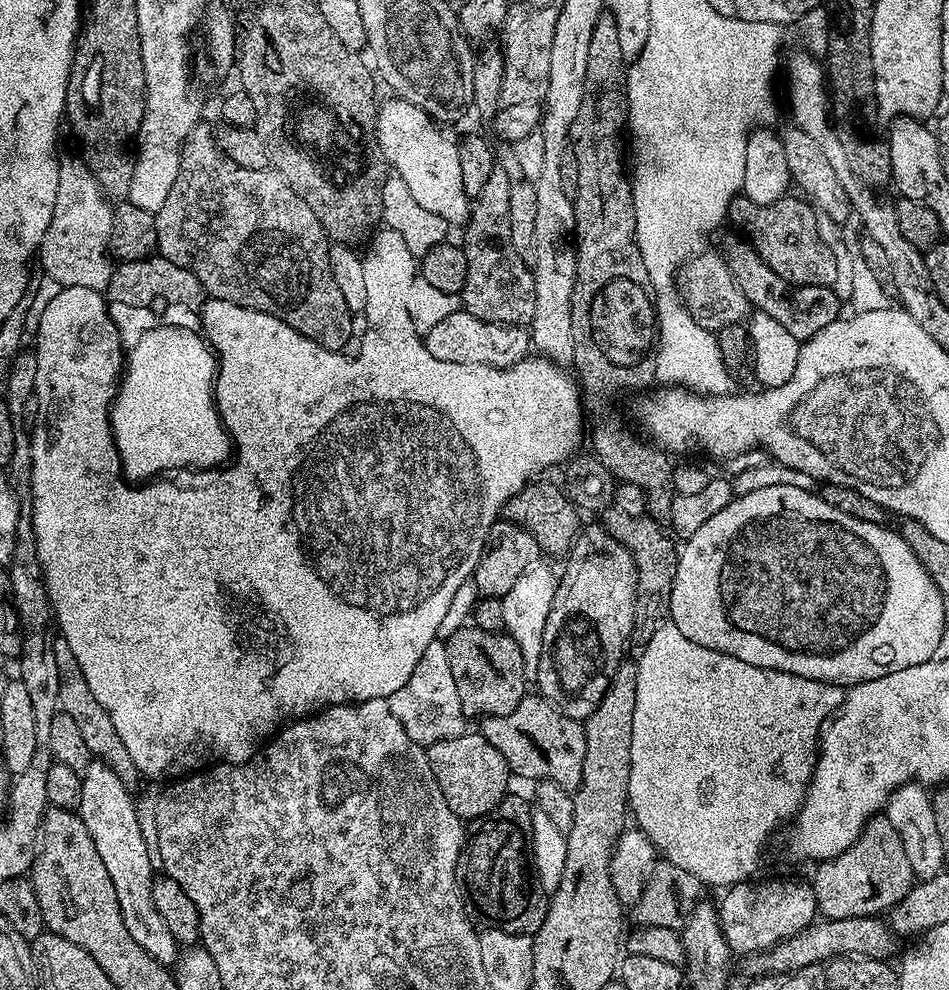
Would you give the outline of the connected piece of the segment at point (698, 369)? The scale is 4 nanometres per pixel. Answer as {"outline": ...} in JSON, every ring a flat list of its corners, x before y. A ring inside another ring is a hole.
{"outline":[[657,295,656,318,658,321,658,358,656,375,672,386,683,386,701,394,724,394,734,384,722,362,720,341,708,329,698,326,687,310,685,301,671,300,668,296]]}

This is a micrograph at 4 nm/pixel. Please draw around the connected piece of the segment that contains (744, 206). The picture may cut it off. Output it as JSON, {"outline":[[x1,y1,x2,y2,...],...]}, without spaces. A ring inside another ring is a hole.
{"outline":[[738,194,730,202,727,219,733,220,745,232,741,233,750,241,762,262,786,283,832,286,836,274,835,255,830,252,826,242,818,238,815,222,817,210,807,199,795,195,789,194,778,202,758,206,758,202,750,202,750,198]]}

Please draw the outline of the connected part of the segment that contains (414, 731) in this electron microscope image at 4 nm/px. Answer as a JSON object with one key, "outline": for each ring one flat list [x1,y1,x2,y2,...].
{"outline":[[443,639,432,640,430,646,426,646,426,654,418,658,414,674,406,678,406,686,402,686,402,690,394,690,387,701,394,718,402,722,402,730,410,734,415,744,427,746,451,736,461,736,466,731,466,717,460,710,458,686,454,686,454,674,450,670,450,658,446,658]]}

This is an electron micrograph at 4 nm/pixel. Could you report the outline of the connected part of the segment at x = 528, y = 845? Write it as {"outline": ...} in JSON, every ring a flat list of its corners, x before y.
{"outline":[[509,794,502,802,498,802,498,806,494,806,494,810,471,821,467,829,464,849,460,852,458,884,462,889,464,911,468,919,481,929,497,928,503,932,532,936,546,918,549,897,540,885,540,875,536,873,532,857,532,809,529,801,527,804,522,797]]}

